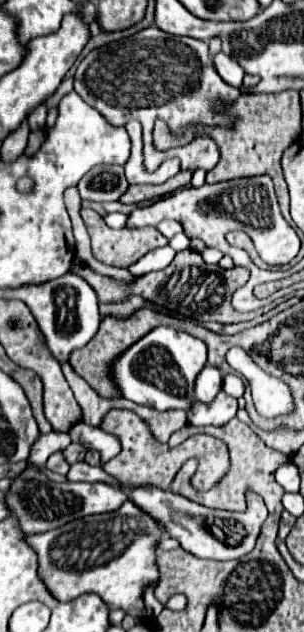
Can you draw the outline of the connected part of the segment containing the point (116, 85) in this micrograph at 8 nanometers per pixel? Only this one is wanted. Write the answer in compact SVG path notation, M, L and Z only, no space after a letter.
M157 26L91 50L77 66L75 92L115 126L125 126L129 120L143 122L143 138L151 134L155 118L163 118L171 130L191 122L231 124L231 116L213 114L211 100L231 102L241 94L221 80L205 42L171 36Z

